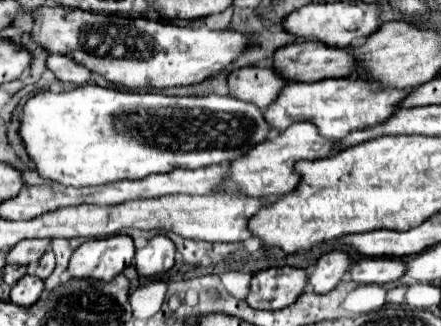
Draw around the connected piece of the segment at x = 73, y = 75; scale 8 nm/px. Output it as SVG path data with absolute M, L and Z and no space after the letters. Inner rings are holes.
M51 54L45 60L45 66L57 76L57 80L61 82L71 82L71 84L85 84L91 78L91 72L83 66L79 66L73 58L67 58L63 54Z

